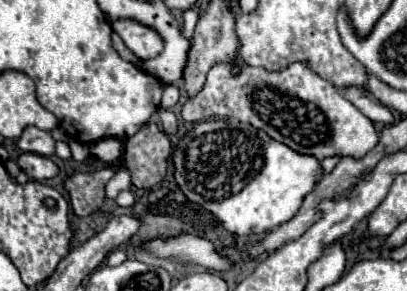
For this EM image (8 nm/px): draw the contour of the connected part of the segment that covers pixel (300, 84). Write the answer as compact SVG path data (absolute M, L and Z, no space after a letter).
M224 63L214 65L210 69L204 89L196 97L188 99L186 105L182 107L182 117L186 121L196 123L196 121L208 119L208 117L234 117L238 121L250 123L256 129L262 129L274 141L288 145L296 153L312 155L318 161L322 161L326 157L346 157L346 155L360 159L370 149L374 149L374 145L378 143L376 125L366 115L362 115L356 105L352 105L348 99L344 99L344 95L334 85L330 85L328 81L318 77L314 71L310 71L306 63L292 63L290 67L276 71L276 73L266 71L262 67L244 67L244 71L240 75L232 75L230 71L232 71L232 67L224 65Z

